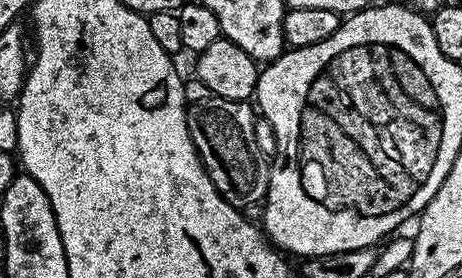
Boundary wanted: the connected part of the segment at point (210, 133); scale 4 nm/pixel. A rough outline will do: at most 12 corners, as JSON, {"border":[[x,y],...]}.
{"border":[[210,96],[187,109],[193,146],[240,210],[267,195],[250,103]]}

